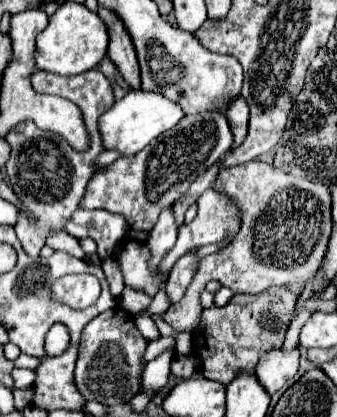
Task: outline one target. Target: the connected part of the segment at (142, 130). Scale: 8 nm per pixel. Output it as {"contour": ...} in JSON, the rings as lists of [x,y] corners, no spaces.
{"contour":[[[129,90],[121,100],[113,104],[111,110],[107,110],[99,118],[99,132],[101,132],[103,148],[115,150],[119,152],[119,156],[135,156],[161,132],[173,128],[183,116],[185,116],[183,110],[177,104],[173,104],[171,100],[167,100],[163,94]]]}

